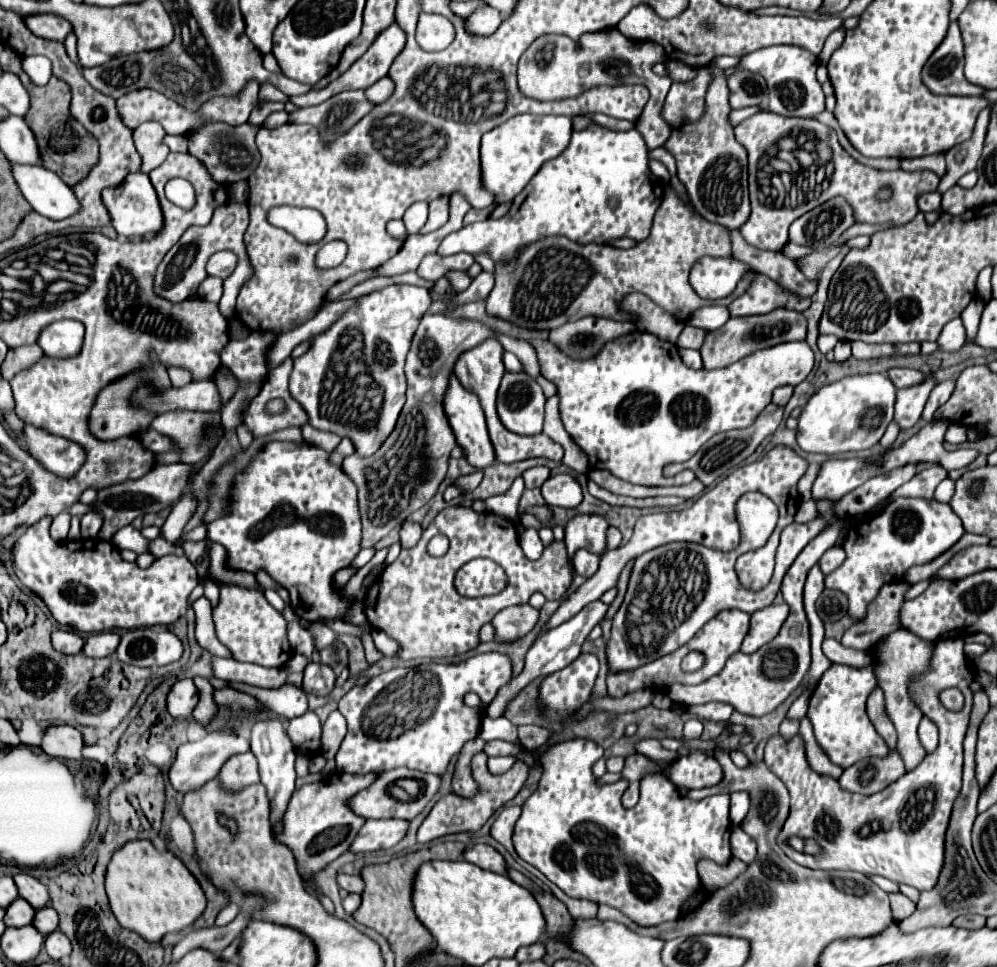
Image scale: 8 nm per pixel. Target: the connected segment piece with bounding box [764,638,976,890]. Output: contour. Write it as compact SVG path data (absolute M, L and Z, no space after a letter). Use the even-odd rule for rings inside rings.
M954 638L954 640L942 640L936 642L934 648L934 668L922 676L922 684L914 684L914 700L918 700L918 706L922 708L922 712L926 716L930 716L938 728L940 728L940 744L938 748L928 754L922 764L910 772L906 772L906 776L900 776L894 784L890 784L888 788L884 788L878 794L872 796L864 796L864 794L850 794L844 792L838 786L838 780L830 778L830 776L820 776L816 774L808 762L806 762L806 754L804 754L804 744L800 740L800 736L796 736L794 740L786 742L782 740L782 736L778 734L776 738L770 738L766 744L766 752L764 752L764 764L768 766L768 770L772 770L790 790L790 816L784 824L784 830L778 836L778 842L782 846L782 850L798 864L808 866L808 868L820 868L820 870L854 870L854 872L862 872L866 876L870 874L878 874L884 878L890 878L898 884L908 884L920 890L930 890L934 888L940 870L944 866L944 854L946 854L946 830L950 824L950 816L954 810L954 800L960 794L962 788L962 742L968 730L968 722L970 722L970 712L972 712L972 696L974 692L970 690L970 682L974 680L974 672L976 666L966 658L964 654L964 640L962 638ZM944 688L960 688L966 704L960 712L952 712L946 710L938 698L938 694ZM818 824L822 824L822 834L818 832ZM790 836L798 836L802 840L816 840L822 846L822 854L818 856L810 856L804 852L796 852L790 844L788 838Z

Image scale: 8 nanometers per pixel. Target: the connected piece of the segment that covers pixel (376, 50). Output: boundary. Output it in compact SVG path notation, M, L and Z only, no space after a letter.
M394 22L394 24L388 26L384 32L380 32L378 40L374 40L374 44L366 50L366 54L364 54L362 58L358 58L338 80L334 80L330 86L326 86L326 88L322 88L322 90L310 90L308 94L292 96L290 102L294 102L294 104L300 106L300 108L304 108L304 106L316 106L316 104L328 100L330 96L334 96L334 94L338 94L338 92L342 92L342 90L358 90L358 88L368 88L368 86L372 86L372 84L378 82L382 76L388 74L390 64L392 64L394 58L400 54L400 50L404 48L404 44L406 44L406 36L404 36L402 28Z

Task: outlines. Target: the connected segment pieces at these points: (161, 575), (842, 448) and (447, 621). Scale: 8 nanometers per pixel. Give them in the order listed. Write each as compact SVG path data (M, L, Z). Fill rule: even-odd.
M52 516L40 518L36 524L28 526L22 536L18 536L12 548L12 562L18 580L38 594L48 606L50 614L62 626L78 632L106 632L114 628L150 628L168 626L182 616L182 608L188 606L188 596L198 584L198 572L188 558L162 556L156 558L148 568L140 568L136 562L126 562L120 558L118 548L106 540L66 540L58 542L50 536Z
M886 374L846 376L820 388L804 406L798 418L798 444L806 452L840 454L868 450L880 442L894 416L896 388Z
M448 506L424 530L420 542L414 548L402 550L400 556L396 558L396 562L382 570L378 580L368 590L368 596L364 600L364 612L366 612L366 620L370 622L372 628L378 628L378 630L386 632L392 640L396 640L400 644L398 658L402 658L402 660L456 656L456 654L474 650L480 644L480 628L486 622L490 622L496 612L500 612L506 606L528 602L530 594L534 594L534 592L542 592L548 600L558 600L566 592L566 588L570 586L572 576L574 576L574 572L572 572L570 564L568 564L564 542L554 540L544 550L544 554L542 554L542 558L538 562L530 562L522 554L514 522L502 520L502 518L490 514L490 512L476 512L472 506ZM434 534L444 534L450 540L450 550L442 558L432 558L426 552L426 544L430 542L430 538ZM474 558L490 558L498 566L508 570L508 586L506 586L506 590L502 590L500 594L494 594L494 596L484 596L484 598L460 596L456 592L456 588L454 588L454 576L468 560L474 560Z

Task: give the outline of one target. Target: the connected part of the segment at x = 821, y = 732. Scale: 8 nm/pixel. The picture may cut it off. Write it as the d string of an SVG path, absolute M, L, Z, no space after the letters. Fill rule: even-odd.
M876 658L866 668L854 668L846 664L832 664L816 684L810 706L808 706L808 718L814 728L816 742L826 752L830 762L834 762L840 768L848 768L856 764L862 758L886 758L890 754L888 744L882 740L882 736L874 730L874 724L870 722L866 714L866 700L872 694L872 690L878 688L876 678Z

